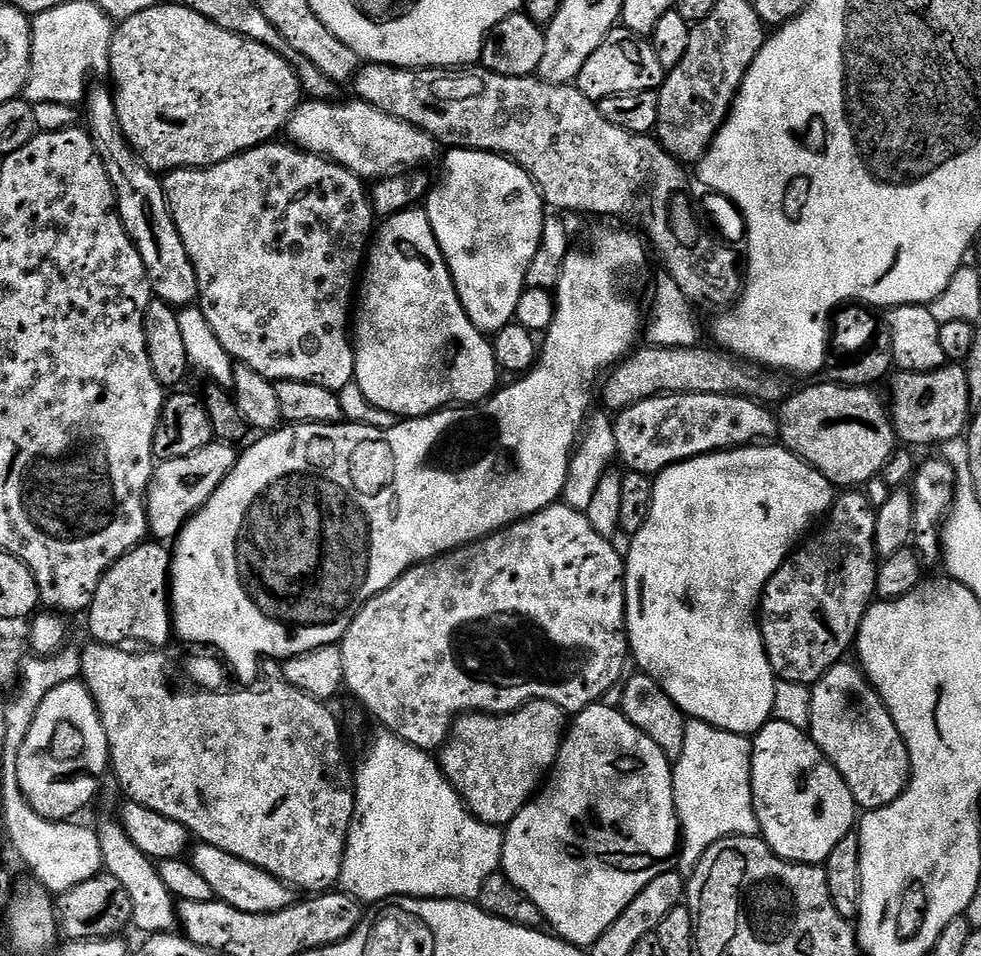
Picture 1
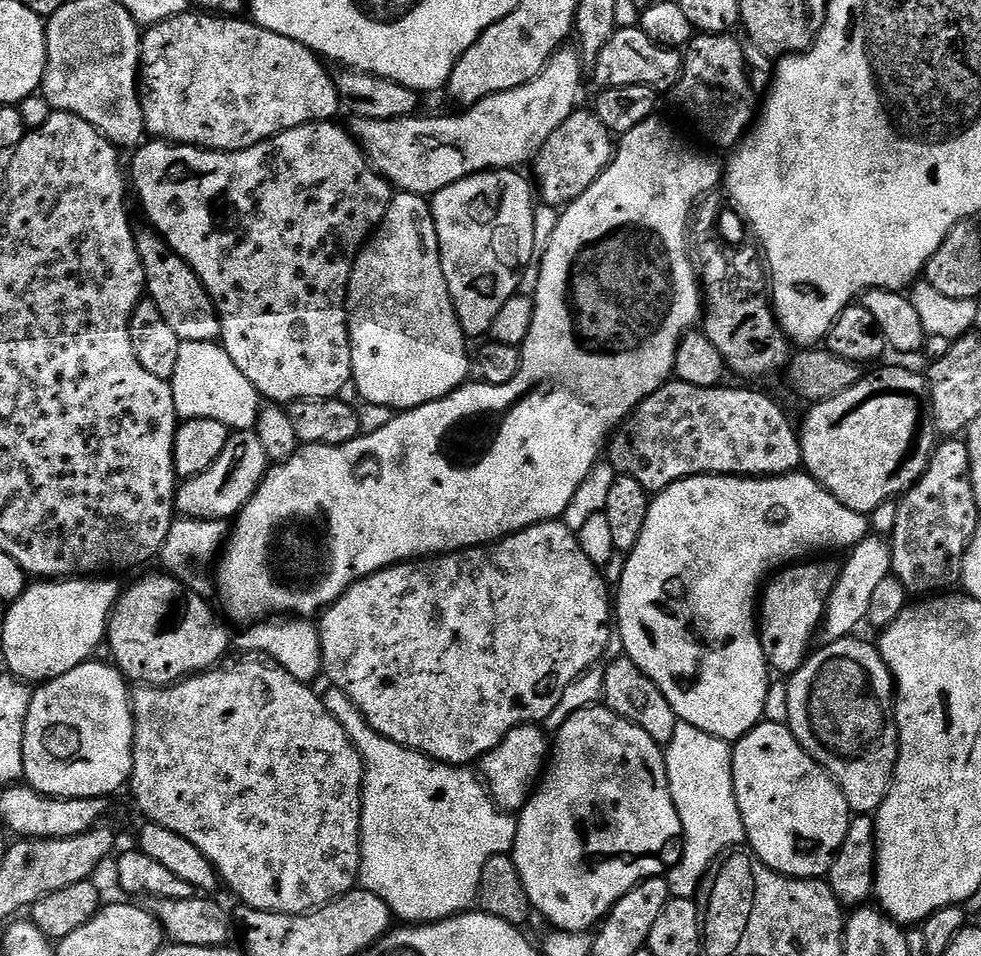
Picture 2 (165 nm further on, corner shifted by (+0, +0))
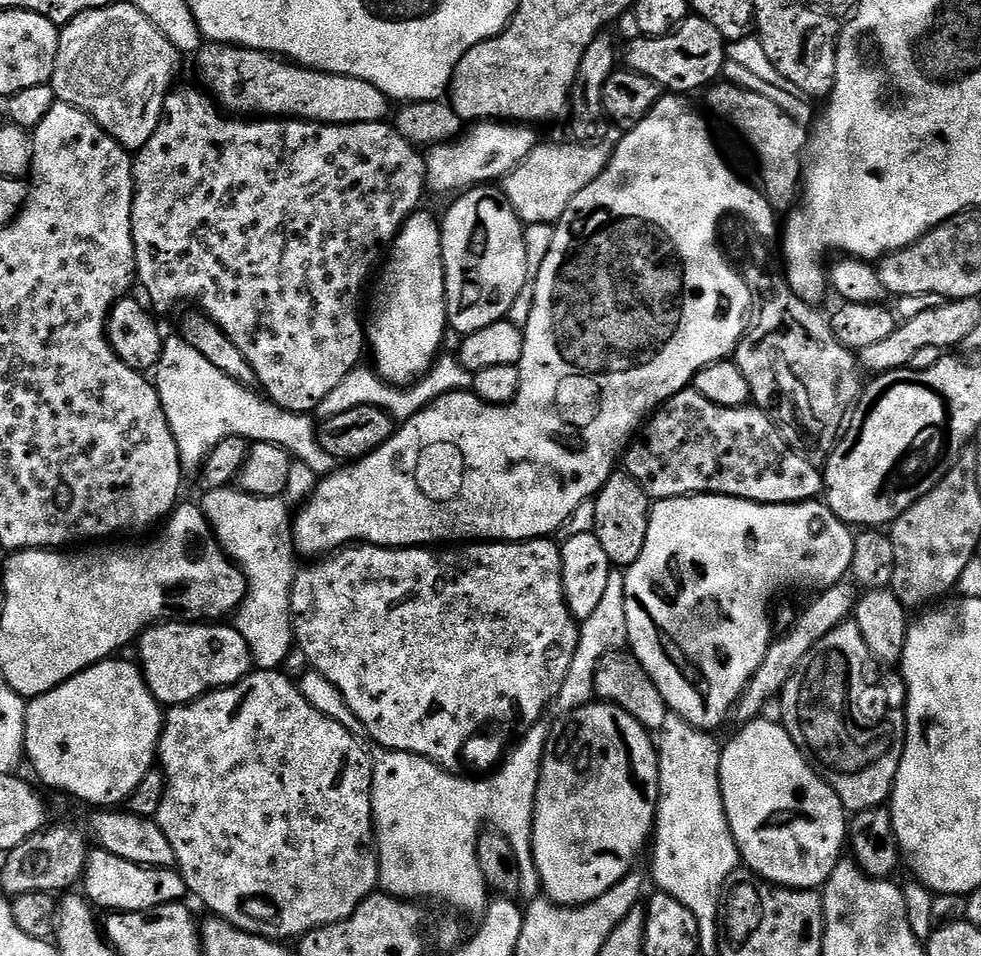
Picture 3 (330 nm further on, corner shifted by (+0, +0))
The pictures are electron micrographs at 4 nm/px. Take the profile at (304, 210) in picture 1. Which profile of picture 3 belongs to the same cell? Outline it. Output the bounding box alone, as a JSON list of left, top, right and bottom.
[132,87,426,413]

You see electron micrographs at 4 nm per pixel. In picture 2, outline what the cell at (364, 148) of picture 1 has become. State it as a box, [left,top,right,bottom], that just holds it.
[350,46,586,198]

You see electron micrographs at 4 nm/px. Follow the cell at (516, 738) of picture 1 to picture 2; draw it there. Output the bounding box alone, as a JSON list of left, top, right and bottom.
[478,722,549,814]

